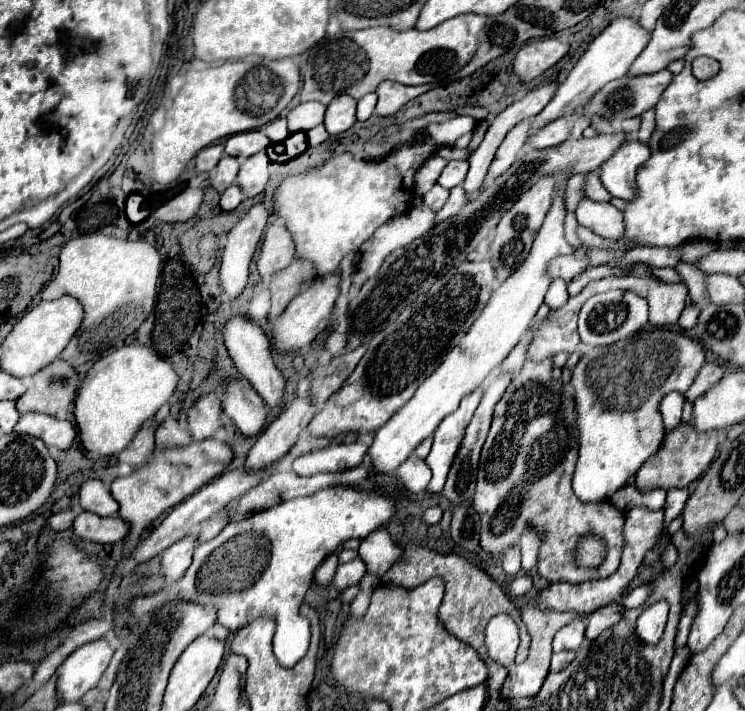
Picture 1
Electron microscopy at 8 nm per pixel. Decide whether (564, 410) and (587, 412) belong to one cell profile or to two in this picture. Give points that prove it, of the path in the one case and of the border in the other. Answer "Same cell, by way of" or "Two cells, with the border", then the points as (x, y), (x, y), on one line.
Two cells, with the border (570, 385), (572, 393), (575, 394), (577, 424), (579, 431), (579, 457), (576, 463), (576, 468), (572, 479), (572, 489), (574, 491)

